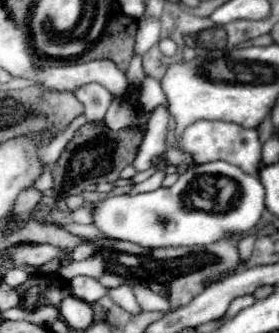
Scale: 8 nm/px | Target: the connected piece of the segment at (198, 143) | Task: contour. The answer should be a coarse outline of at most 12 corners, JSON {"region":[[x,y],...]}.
{"region":[[194,122],[184,150],[196,164],[224,160],[248,174],[260,164],[256,130]]}

